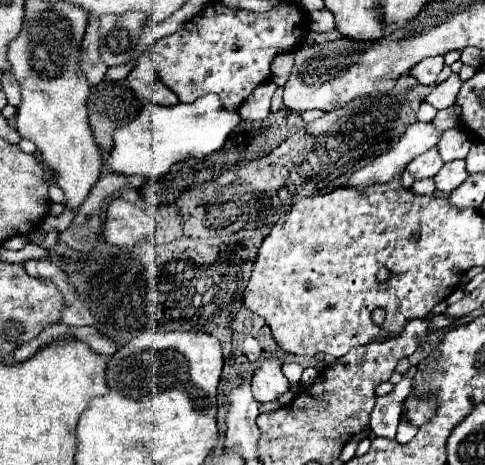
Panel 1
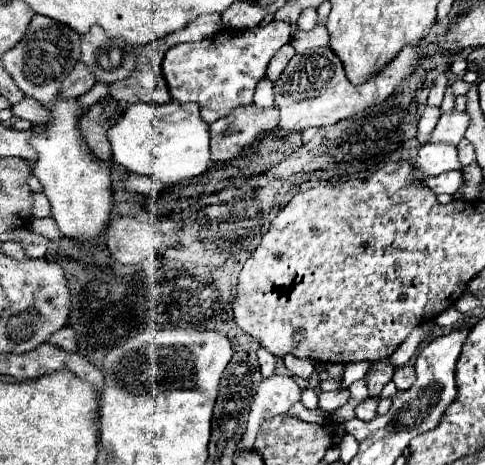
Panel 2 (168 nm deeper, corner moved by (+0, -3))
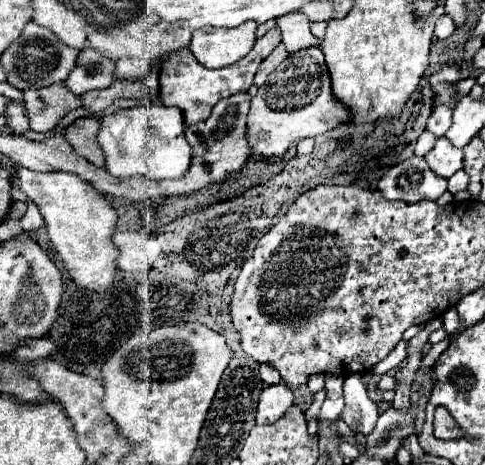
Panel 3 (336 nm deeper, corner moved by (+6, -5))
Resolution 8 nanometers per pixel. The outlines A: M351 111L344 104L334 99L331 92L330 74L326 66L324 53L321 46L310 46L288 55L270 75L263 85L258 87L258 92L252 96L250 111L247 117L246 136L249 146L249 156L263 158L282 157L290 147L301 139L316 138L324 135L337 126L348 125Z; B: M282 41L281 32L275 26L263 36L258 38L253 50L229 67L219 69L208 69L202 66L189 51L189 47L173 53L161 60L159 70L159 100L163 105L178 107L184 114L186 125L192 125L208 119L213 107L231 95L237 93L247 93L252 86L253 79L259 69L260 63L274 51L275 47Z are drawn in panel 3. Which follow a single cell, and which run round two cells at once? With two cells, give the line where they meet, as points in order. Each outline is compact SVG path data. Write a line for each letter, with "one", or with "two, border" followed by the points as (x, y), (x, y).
A: one
B: one

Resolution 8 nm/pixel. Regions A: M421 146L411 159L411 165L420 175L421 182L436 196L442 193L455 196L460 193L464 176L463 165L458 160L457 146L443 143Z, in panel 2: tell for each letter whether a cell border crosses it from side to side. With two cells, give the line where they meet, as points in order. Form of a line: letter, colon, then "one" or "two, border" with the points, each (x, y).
A: two, border (462, 170), (457, 168), (445, 170), (440, 174), (420, 175)

